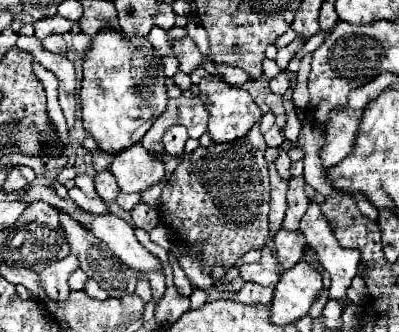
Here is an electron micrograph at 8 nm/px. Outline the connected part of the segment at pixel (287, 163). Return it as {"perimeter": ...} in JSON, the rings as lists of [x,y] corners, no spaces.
{"perimeter":[[[281,150],[279,152],[279,158],[275,160],[275,166],[281,178],[284,180],[290,179],[290,166],[291,166],[291,159],[287,154],[287,150]]]}

